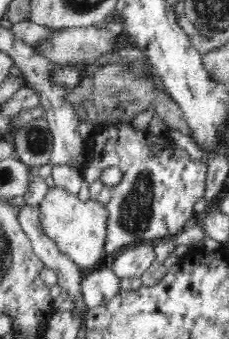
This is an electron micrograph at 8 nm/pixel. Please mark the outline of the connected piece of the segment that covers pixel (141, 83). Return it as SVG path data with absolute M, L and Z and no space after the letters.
M105 65L92 76L84 78L80 85L70 90L68 94L67 98L75 109L83 106L87 114L86 123L92 127L102 124L130 124L138 114L155 106L154 115L156 114L170 129L179 130L186 136L190 136L179 105L166 92L160 92L150 82L138 79L132 73L122 70L122 66Z

